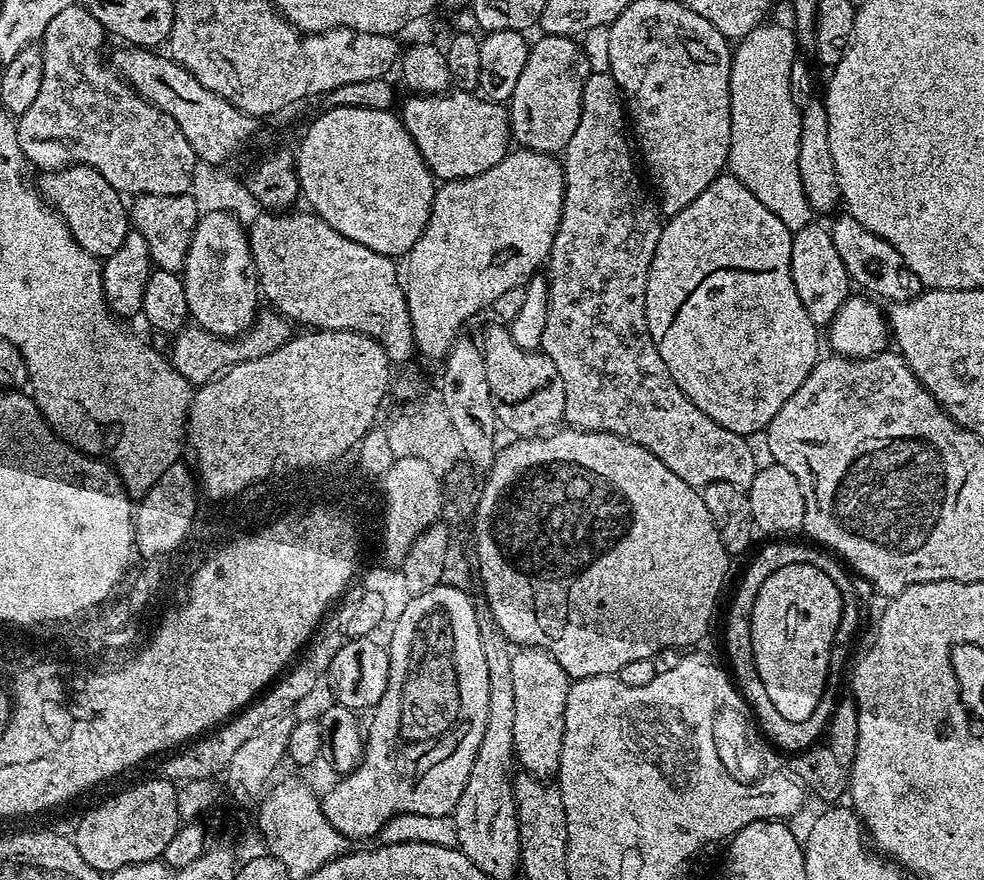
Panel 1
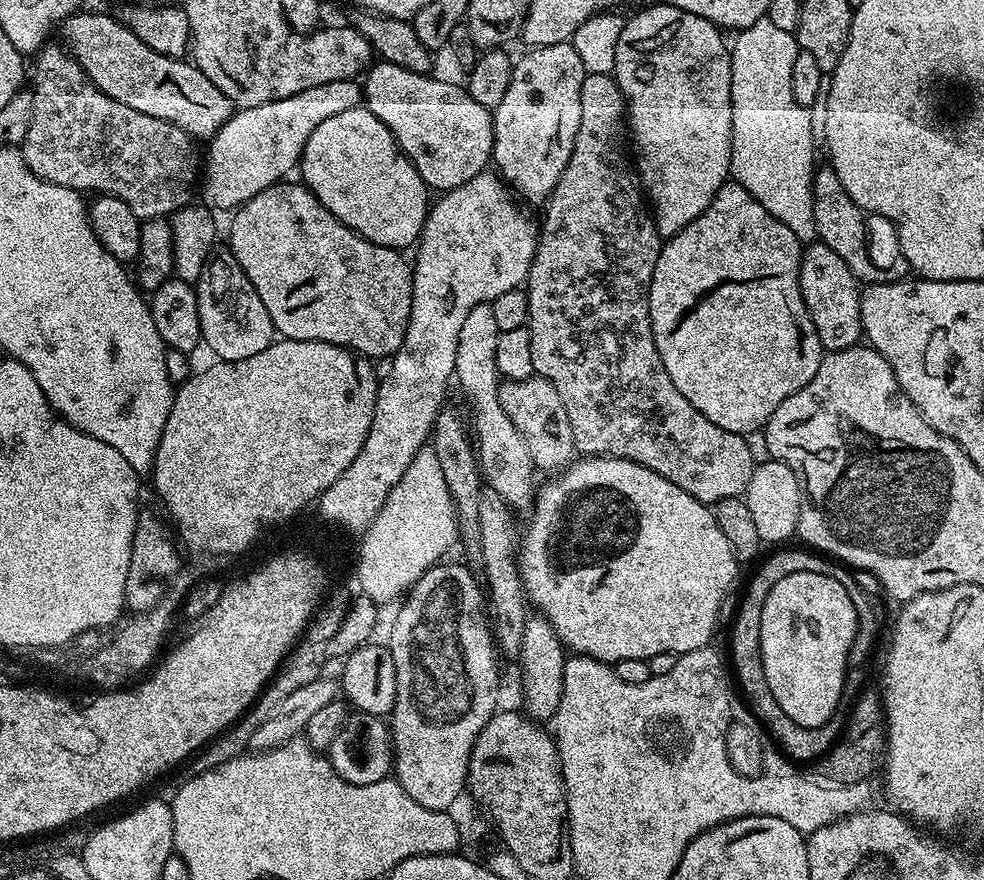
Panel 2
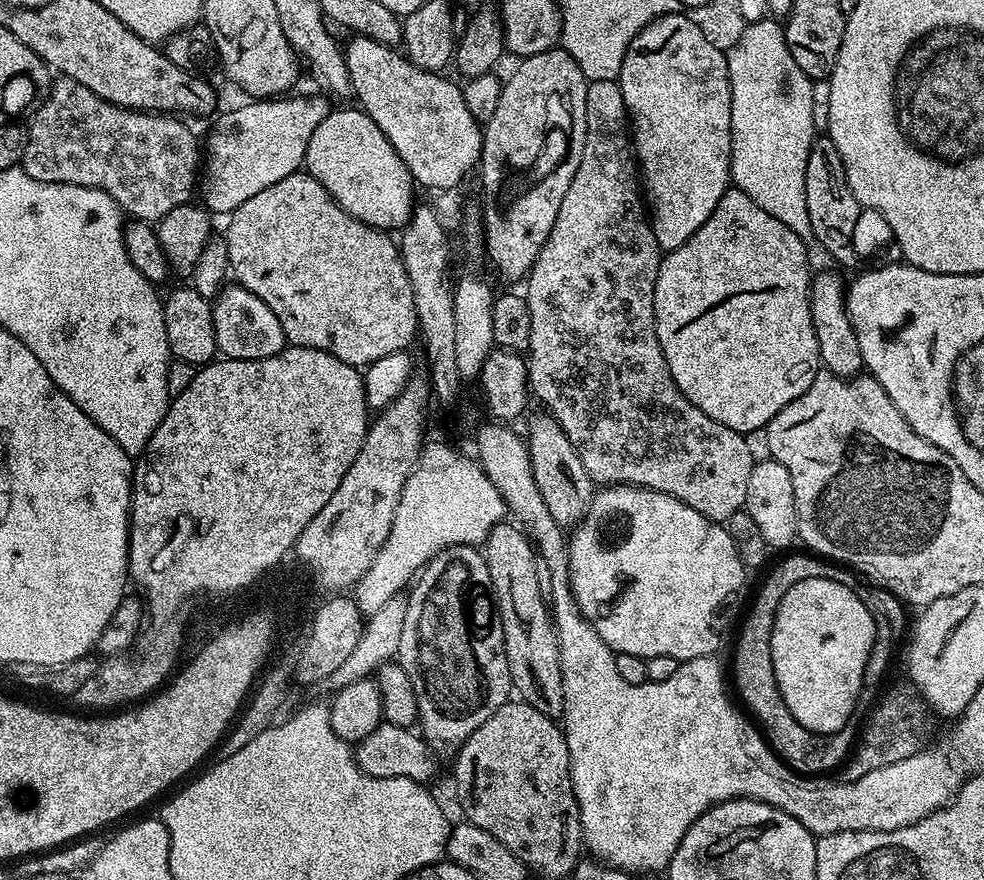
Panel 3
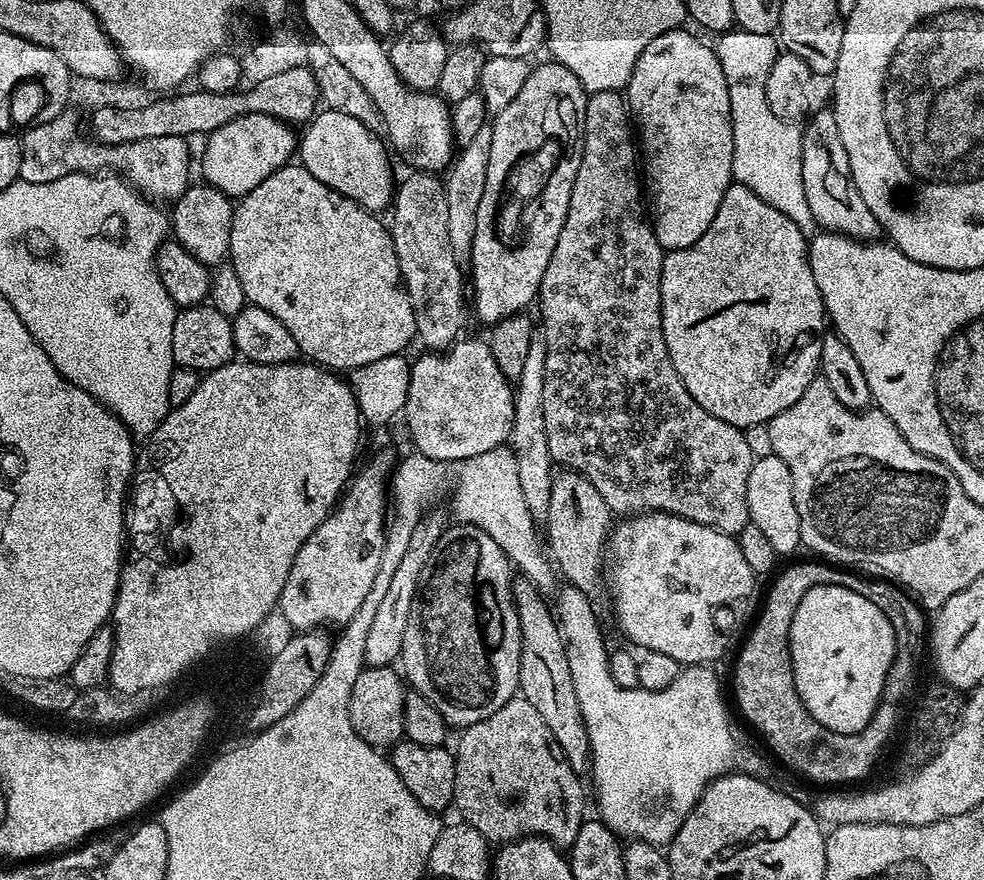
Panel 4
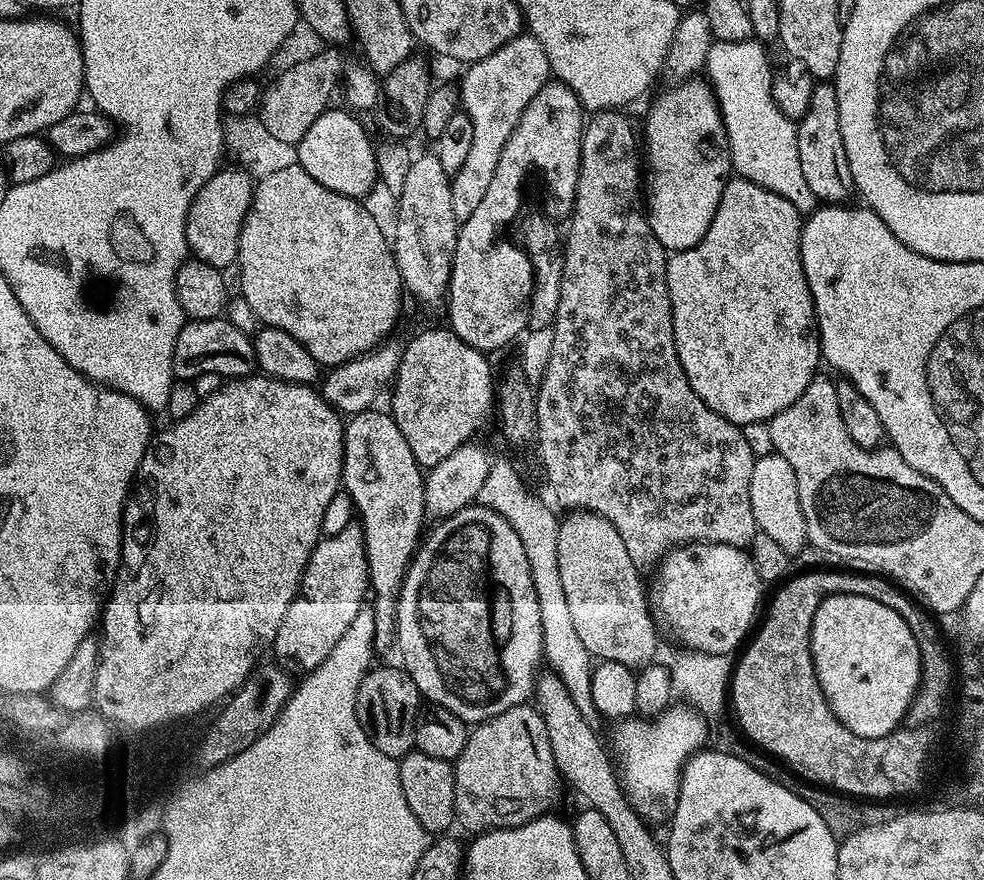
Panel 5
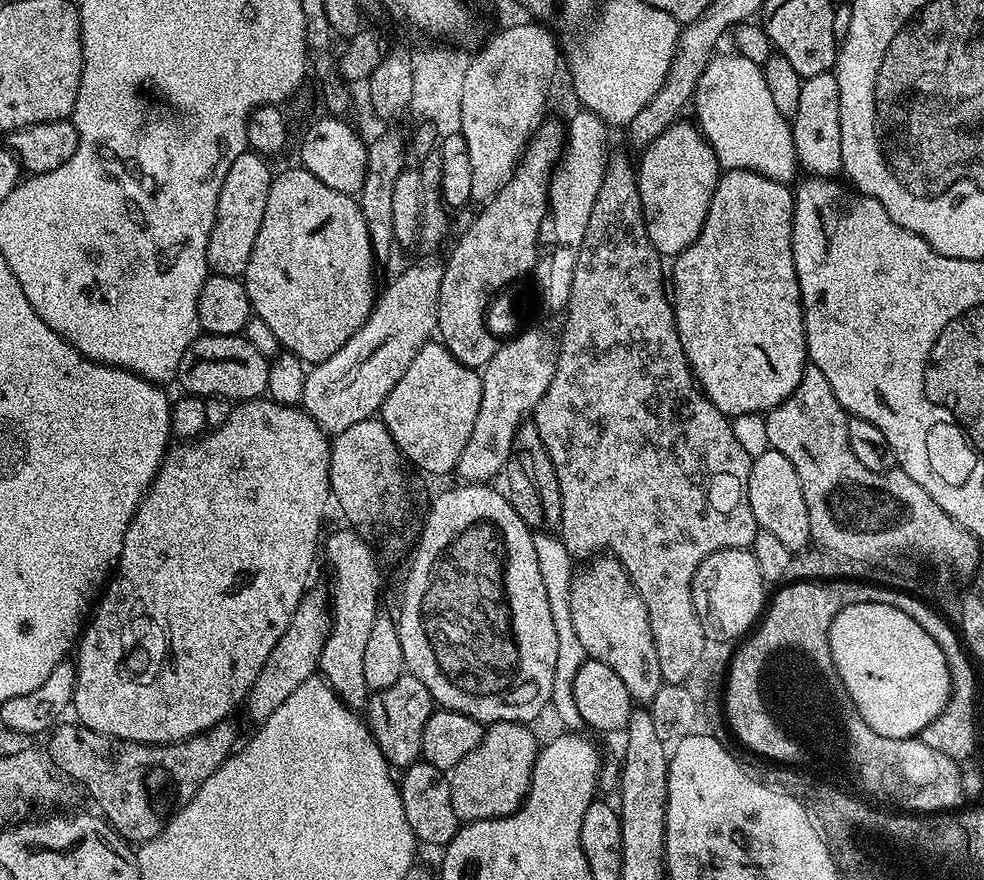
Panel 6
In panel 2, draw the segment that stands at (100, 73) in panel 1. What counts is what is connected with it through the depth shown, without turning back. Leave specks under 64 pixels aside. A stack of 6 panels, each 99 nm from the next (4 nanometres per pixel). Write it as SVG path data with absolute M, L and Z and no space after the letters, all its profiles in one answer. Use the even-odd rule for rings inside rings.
M45 43L40 49L36 60L36 88L31 89L34 98L34 118L30 118L30 131L26 133L26 138L22 145L24 154L24 162L28 169L32 172L33 177L37 180L49 180L52 184L58 186L66 186L67 188L75 188L81 194L88 194L93 188L93 193L113 196L122 202L126 202L126 206L130 206L130 210L141 222L146 220L155 220L157 218L171 217L173 212L179 208L184 208L188 204L193 203L192 183L197 183L198 166L196 170L196 148L193 137L187 136L185 132L178 126L174 126L170 122L162 122L162 118L150 118L146 114L142 114L142 110L130 110L130 106L126 106L122 102L114 102L114 98L110 98L106 94L102 94L102 90L98 90L98 86L94 86L94 82L90 82L88 75L82 70L82 66L78 66L78 62L72 56L71 52L65 50L59 43Z

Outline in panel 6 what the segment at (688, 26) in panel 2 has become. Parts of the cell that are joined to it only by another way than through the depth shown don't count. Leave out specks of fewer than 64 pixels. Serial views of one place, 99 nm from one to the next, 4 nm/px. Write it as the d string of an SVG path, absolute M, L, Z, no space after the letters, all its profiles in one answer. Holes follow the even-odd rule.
M695 123L671 124L639 153L636 185L642 198L646 234L661 257L675 258L698 238L722 169L708 139Z

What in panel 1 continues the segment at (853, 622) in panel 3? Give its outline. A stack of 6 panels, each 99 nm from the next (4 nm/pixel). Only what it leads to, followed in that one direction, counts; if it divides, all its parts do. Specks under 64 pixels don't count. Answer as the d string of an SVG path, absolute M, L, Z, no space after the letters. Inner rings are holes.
M782 566L782 570L774 570L766 582L762 582L762 590L752 599L752 617L750 618L750 638L754 642L754 666L758 670L758 678L762 678L762 686L766 686L766 694L770 702L778 709L782 719L804 720L812 708L816 708L816 701L820 701L820 684L824 684L824 671L828 664L828 644L832 644L832 632L836 628L836 616L840 616L840 596L836 596L836 588L828 576L820 576L816 568L797 568L797 566Z

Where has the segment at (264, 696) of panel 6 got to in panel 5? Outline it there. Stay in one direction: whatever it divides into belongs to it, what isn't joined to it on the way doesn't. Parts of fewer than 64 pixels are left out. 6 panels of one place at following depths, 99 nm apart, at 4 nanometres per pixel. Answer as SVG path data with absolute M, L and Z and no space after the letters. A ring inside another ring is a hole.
M353 522L338 529L333 536L325 535L317 542L300 579L300 591L294 602L290 602L290 610L286 610L282 626L278 626L271 651L303 670L318 667L326 654L338 646L338 638L350 630L350 622L354 622L354 614L365 607L364 595L367 597L369 592L364 534L361 525Z

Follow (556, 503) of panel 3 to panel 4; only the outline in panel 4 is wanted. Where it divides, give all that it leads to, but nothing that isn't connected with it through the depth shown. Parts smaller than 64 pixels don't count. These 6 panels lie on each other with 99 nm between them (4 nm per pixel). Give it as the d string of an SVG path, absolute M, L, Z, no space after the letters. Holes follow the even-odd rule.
M560 470L552 477L550 514L546 514L546 547L558 569L569 585L579 592L592 594L600 584L600 571L606 568L606 545L614 524L612 509L602 502L602 494L594 490L591 482L581 472Z

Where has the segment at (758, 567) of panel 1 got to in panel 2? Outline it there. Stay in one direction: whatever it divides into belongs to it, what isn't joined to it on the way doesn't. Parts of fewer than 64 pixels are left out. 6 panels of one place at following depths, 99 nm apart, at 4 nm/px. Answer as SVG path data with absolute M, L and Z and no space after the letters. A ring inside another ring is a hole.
M780 546L772 552L768 557L765 555L759 561L760 569L752 576L752 581L748 584L748 589L744 592L744 597L740 600L740 609L736 612L736 621L732 624L732 660L730 658L730 668L734 673L735 683L738 685L739 691L742 693L743 699L749 709L758 717L759 722L769 733L775 734L774 740L777 745L782 749L784 756L791 758L796 762L804 762L800 760L812 760L812 762L819 761L820 757L836 743L837 739L833 736L832 732L840 735L842 731L842 724L832 724L832 728L828 728L828 732L808 732L808 736L788 736L782 728L782 717L780 715L780 707L778 702L774 702L774 694L770 694L770 686L766 682L766 670L762 670L762 650L760 649L760 627L762 626L762 606L766 606L766 597L769 596L770 590L774 590L774 585L782 578L786 578L787 572L800 572L800 568L816 568L816 572L836 572L836 576L840 576L840 580L844 580L844 584L852 584L852 600L856 600L856 608L860 608L860 616L864 616L864 632L860 632L860 644L873 644L877 643L878 638L876 635L880 632L880 620L876 617L876 608L873 601L869 600L864 604L865 600L869 599L869 593L864 588L856 592L862 586L861 581L854 575L852 579L848 580L853 573L849 571L843 563L837 562L832 558L825 558L823 555L817 554L812 550L805 550L800 548L788 548L792 546Z

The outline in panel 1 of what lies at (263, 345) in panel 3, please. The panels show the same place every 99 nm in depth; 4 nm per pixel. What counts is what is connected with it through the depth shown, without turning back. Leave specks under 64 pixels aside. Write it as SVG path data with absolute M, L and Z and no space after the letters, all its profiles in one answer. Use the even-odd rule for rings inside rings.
M222 211L216 218L202 218L196 224L181 280L186 290L189 317L197 327L224 339L232 339L248 331L258 312L259 280L247 231L235 215Z

